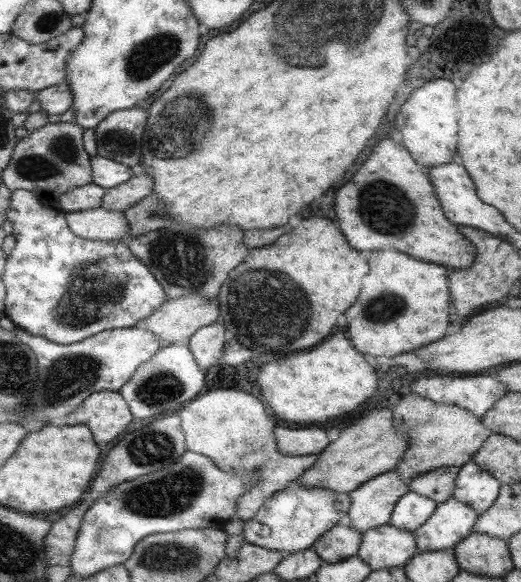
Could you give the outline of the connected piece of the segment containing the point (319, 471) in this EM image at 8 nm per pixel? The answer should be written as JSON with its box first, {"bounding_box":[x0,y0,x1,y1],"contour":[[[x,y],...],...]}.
{"bounding_box":[294,407,408,493],"contour":[[[382,407],[370,411],[368,415],[356,419],[352,425],[339,431],[337,440],[328,443],[316,457],[310,469],[304,469],[294,482],[300,486],[326,488],[338,493],[348,493],[364,481],[394,469],[396,461],[404,455],[408,436],[392,426],[392,407]]]}

